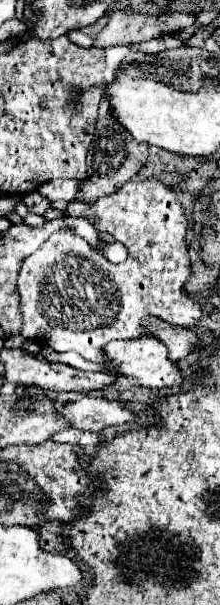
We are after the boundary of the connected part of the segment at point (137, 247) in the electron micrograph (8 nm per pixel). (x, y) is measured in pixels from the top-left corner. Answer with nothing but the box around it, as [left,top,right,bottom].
[19,178,201,364]

